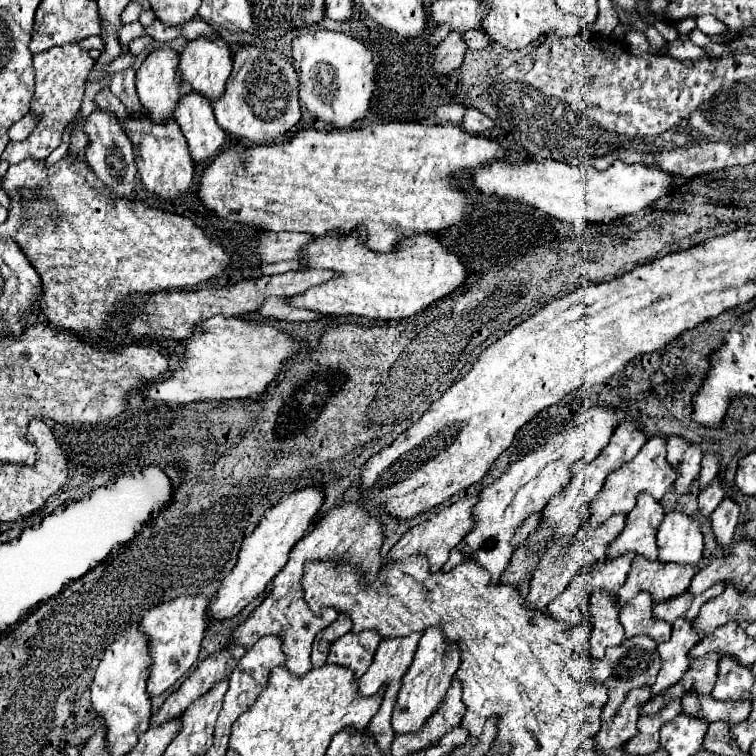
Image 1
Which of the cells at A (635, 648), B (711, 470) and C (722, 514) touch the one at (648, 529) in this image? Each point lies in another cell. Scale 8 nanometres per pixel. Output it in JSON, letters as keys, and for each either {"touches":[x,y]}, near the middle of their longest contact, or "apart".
{"A":"apart","B":"apart","C":"apart"}

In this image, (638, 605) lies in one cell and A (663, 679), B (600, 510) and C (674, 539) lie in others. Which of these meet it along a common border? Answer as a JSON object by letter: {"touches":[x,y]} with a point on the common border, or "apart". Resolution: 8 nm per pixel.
{"A":{"touches":[669,637]},"B":"apart","C":"apart"}

